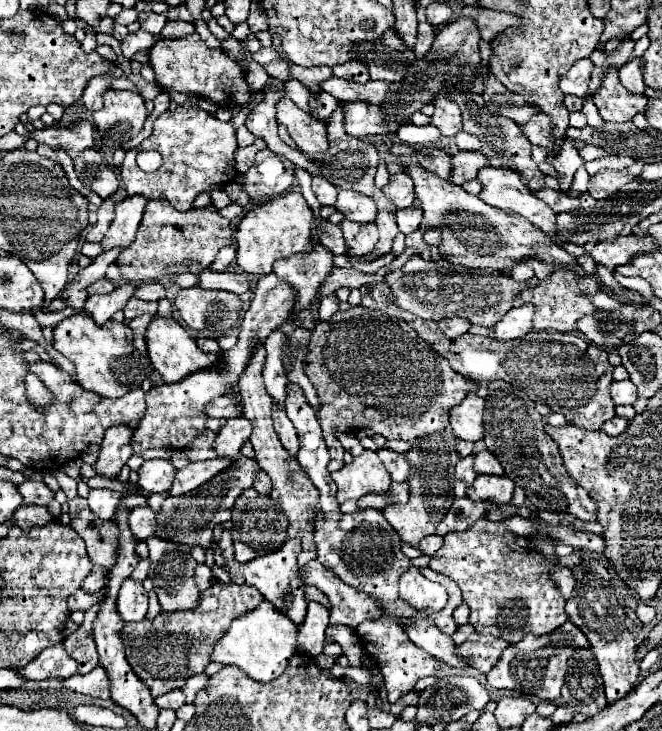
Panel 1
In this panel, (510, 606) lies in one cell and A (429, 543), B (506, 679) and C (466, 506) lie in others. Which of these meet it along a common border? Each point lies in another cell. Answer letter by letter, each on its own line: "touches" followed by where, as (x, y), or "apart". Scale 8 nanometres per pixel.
A: touches (439, 547)
B: touches (540, 635)
C: touches (466, 528)

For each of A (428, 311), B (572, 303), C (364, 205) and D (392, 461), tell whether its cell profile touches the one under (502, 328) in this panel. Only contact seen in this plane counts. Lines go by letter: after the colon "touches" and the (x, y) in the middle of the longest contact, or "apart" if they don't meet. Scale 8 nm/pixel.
A: touches (501, 317)
B: touches (533, 314)
C: apart
D: apart

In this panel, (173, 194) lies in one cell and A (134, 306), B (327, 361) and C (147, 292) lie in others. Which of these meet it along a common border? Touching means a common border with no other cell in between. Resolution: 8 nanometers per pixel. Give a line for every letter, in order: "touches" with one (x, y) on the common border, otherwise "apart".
A: apart
B: apart
C: apart

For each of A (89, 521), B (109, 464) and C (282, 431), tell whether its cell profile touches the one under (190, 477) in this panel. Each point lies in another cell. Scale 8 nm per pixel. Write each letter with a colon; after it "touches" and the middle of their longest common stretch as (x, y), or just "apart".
A: apart
B: apart
C: apart

